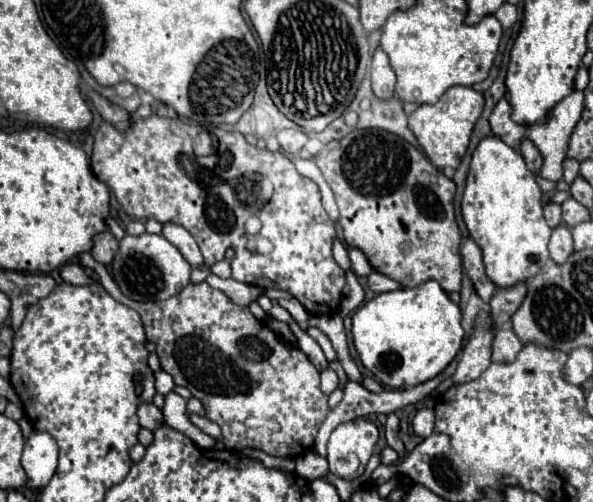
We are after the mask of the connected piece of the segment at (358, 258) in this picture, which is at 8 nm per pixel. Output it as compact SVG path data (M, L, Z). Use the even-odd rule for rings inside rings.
M349 248L349 260L351 260L351 270L355 272L355 276L369 276L373 272L365 254L357 248Z

